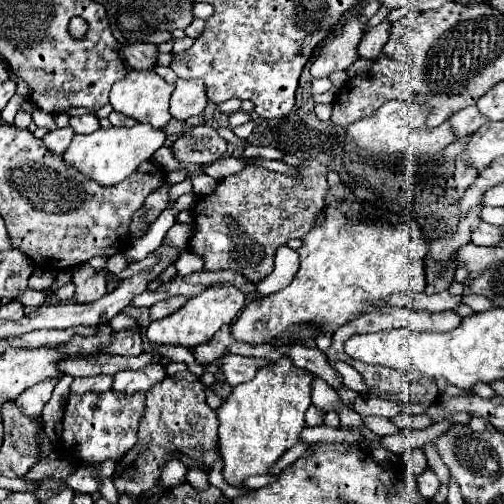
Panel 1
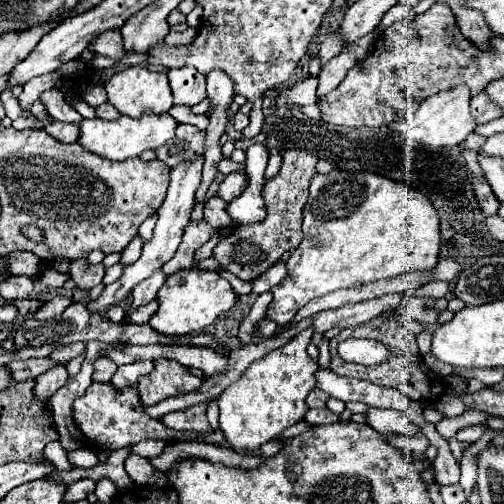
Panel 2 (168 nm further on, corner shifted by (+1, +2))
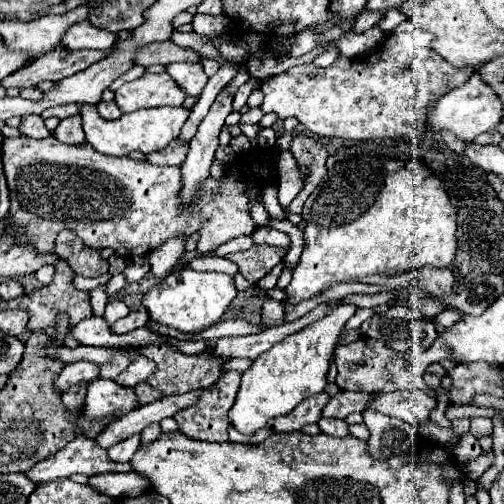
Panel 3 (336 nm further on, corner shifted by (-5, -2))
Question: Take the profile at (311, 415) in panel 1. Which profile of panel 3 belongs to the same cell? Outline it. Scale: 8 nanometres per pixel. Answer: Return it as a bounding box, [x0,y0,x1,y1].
[317,419,349,437]

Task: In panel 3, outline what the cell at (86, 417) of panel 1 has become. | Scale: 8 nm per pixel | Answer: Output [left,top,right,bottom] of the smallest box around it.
[85,379,137,419]

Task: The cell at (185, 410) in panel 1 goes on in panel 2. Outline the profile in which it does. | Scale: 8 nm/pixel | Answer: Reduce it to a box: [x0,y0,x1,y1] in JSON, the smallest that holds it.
[137,359,203,407]

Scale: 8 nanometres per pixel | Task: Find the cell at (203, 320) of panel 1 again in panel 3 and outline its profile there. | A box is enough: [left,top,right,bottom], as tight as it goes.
[141,269,237,333]

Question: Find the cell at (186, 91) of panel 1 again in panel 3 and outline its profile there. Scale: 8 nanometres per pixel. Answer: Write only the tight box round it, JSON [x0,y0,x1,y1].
[165,63,207,95]

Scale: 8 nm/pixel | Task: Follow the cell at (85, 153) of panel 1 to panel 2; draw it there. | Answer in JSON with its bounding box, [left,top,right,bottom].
[77,113,177,161]

